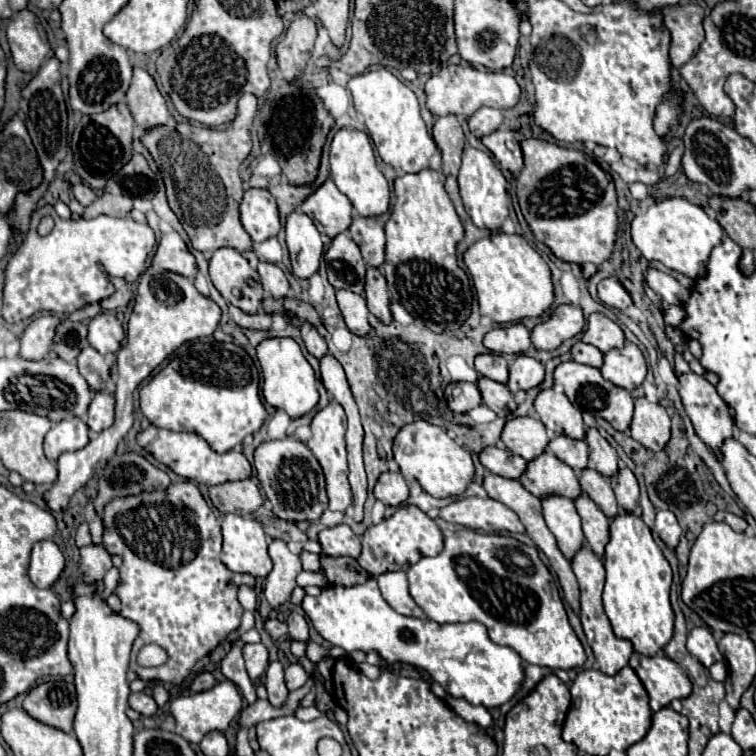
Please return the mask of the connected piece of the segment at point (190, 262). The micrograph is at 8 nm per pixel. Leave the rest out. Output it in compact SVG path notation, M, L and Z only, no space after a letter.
M175 230L161 236L153 262L159 264L163 270L169 270L169 272L175 272L187 278L193 278L197 272L193 254L187 250L187 244Z

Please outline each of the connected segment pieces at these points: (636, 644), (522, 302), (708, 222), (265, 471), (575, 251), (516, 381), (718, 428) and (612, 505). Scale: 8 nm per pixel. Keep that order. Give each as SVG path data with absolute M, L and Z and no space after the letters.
M633 512L617 514L609 524L609 542L605 548L605 590L603 606L619 638L631 640L635 652L657 654L673 636L673 610L669 604L671 566L659 546L653 542L649 526Z
M493 232L487 238L471 244L463 262L473 278L477 290L479 312L489 316L493 322L517 322L521 318L535 318L549 310L553 302L553 284L547 262L525 242L519 234Z
M667 196L655 200L631 222L631 238L641 250L643 258L659 260L667 268L673 268L689 278L699 278L705 274L707 258L711 250L721 242L723 228L715 218L711 218L701 206L691 204L683 196Z
M287 436L281 440L261 442L255 448L255 468L261 488L267 500L273 504L275 516L289 522L317 522L327 510L327 488L323 468L319 468L315 454L301 440Z
M533 138L523 140L521 148L525 166L517 178L517 200L535 238L549 246L551 252L563 262L603 264L611 256L617 236L617 194L609 174L605 174L593 158L579 150L559 148L551 142Z
M519 354L515 358L515 362L509 366L509 382L507 382L507 388L511 392L517 392L517 390L529 390L533 386L537 386L545 376L545 366L531 358L531 356L525 356L525 354Z
M693 372L679 376L679 384L685 412L689 414L697 434L711 450L717 452L723 440L733 436L733 420L725 400L717 394L713 384Z
M585 468L579 476L579 484L581 484L583 492L589 494L589 498L603 510L603 514L609 520L619 512L611 484L609 484L609 480L603 480L603 476L599 476L599 472L595 472L593 468Z

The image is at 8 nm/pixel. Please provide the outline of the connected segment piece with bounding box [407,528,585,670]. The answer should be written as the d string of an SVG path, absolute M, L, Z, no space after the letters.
M459 528L451 536L445 536L445 548L441 550L441 554L433 556L433 558L421 558L417 564L413 564L407 570L407 578L409 578L409 592L415 598L415 602L427 612L427 616L431 620L435 620L439 624L477 620L477 622L487 626L489 636L491 636L491 640L495 644L513 648L521 656L521 660L525 660L529 664L537 664L537 666L545 666L545 668L561 668L561 670L571 670L571 668L577 668L577 666L585 664L585 650L583 650L575 630L569 624L569 618L567 618L567 612L565 612L565 606L563 606L563 598L561 598L561 590L557 586L557 596L555 596L555 592L553 592L553 574L549 572L549 568L539 558L539 550L535 546L525 546L523 542L515 540L513 536L505 536L505 534L483 534L483 532L477 532L477 530L471 530L471 528Z

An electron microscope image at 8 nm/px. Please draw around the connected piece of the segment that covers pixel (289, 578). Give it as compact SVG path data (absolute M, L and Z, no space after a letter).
M273 540L269 544L269 556L273 560L273 570L267 576L263 594L273 608L279 608L289 600L295 588L295 578L301 572L301 562L299 556L293 554L283 540Z

